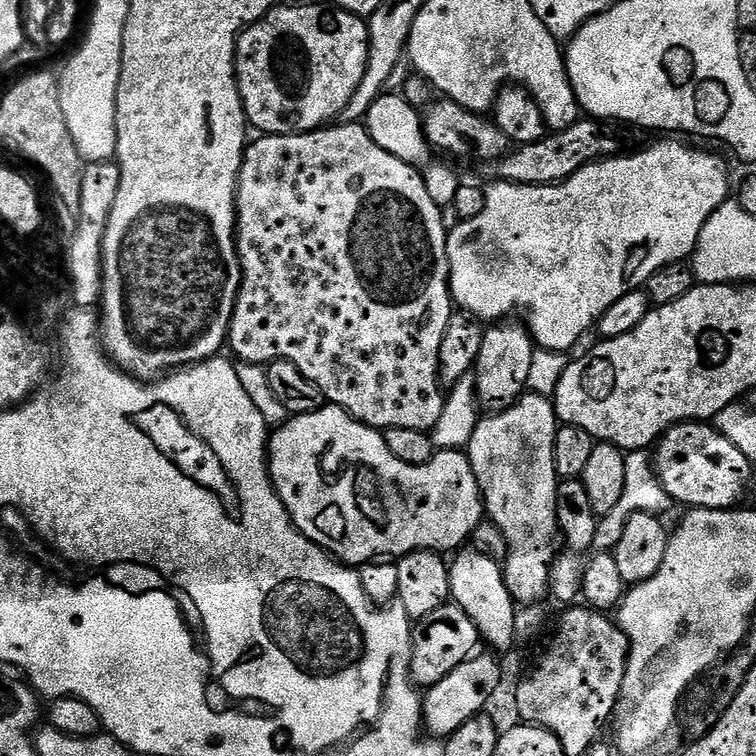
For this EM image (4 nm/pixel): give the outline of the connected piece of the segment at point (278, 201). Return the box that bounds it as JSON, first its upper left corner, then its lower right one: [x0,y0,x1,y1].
[227,122,454,432]

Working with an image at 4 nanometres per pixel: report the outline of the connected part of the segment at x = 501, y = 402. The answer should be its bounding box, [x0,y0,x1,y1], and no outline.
[474,322,537,413]

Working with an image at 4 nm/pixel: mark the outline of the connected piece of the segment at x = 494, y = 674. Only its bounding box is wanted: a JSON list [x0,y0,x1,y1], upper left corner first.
[422,650,500,737]

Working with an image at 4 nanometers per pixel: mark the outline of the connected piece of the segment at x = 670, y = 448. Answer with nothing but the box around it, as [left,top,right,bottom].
[654,422,754,510]

